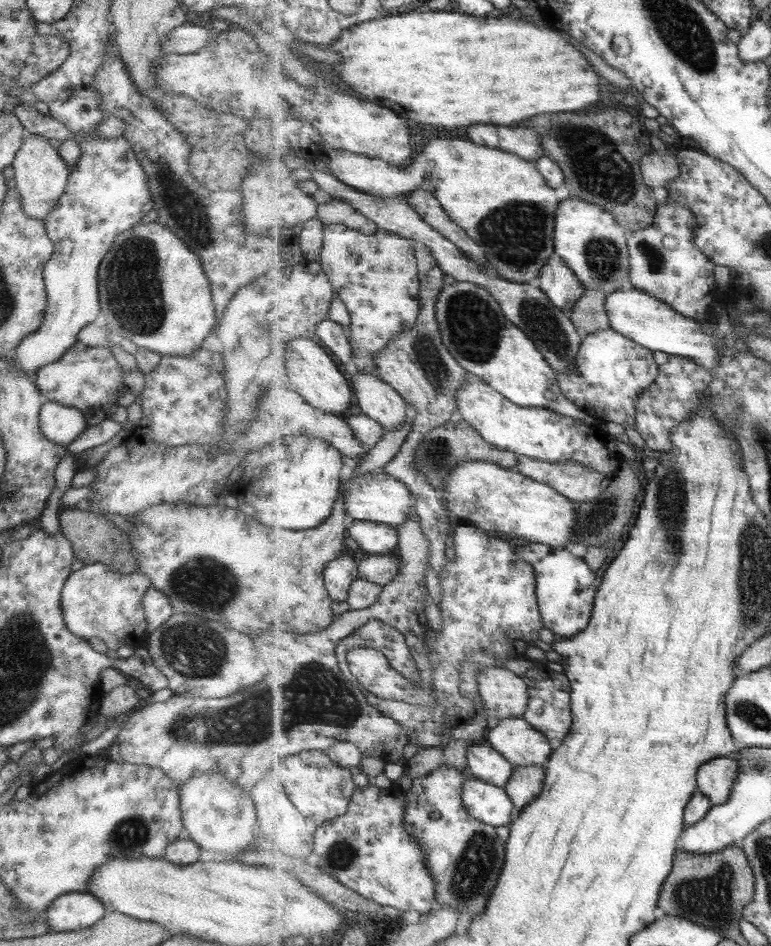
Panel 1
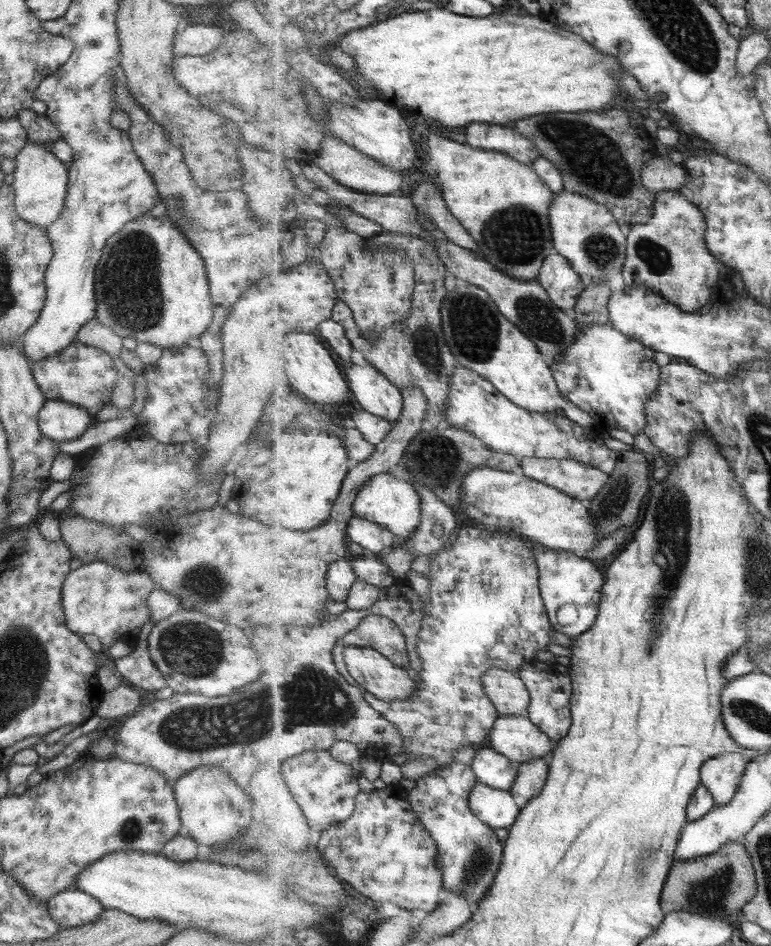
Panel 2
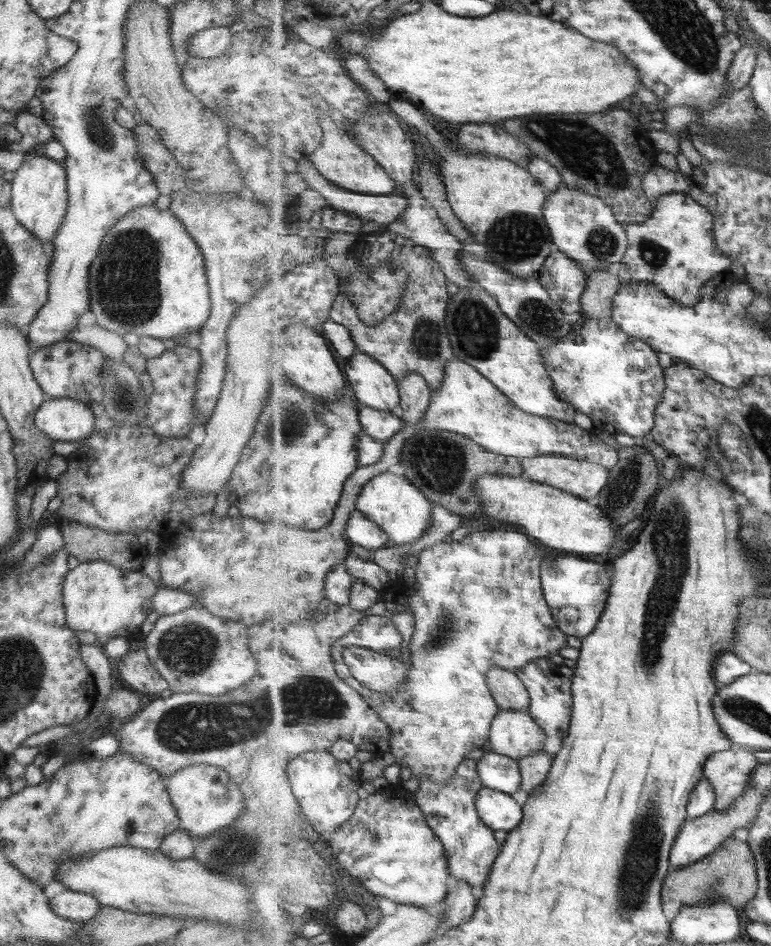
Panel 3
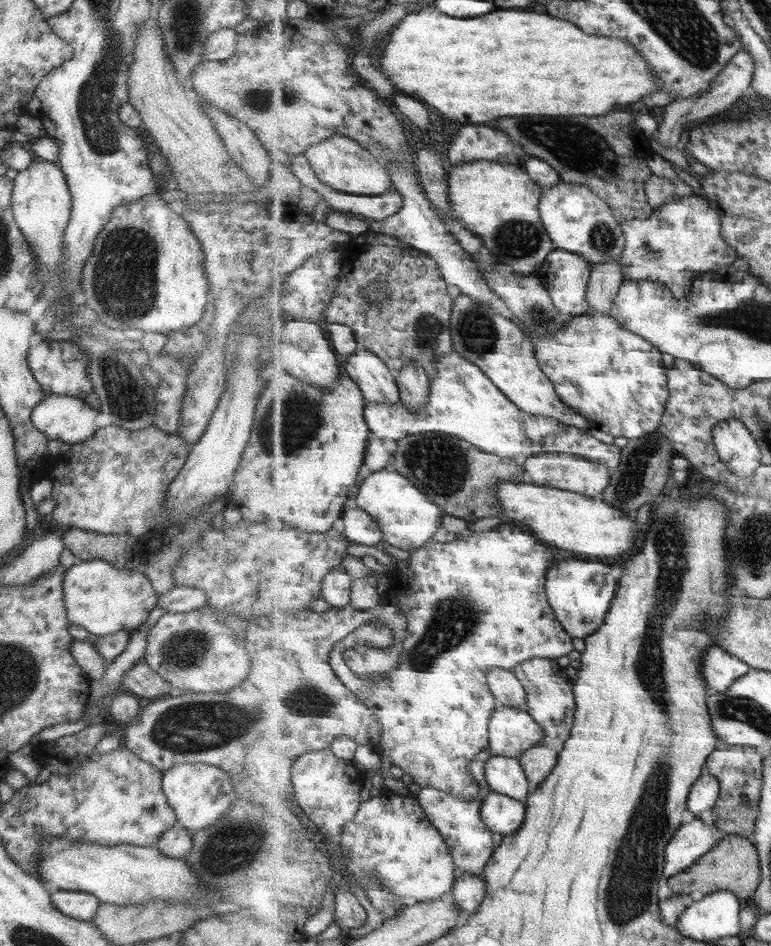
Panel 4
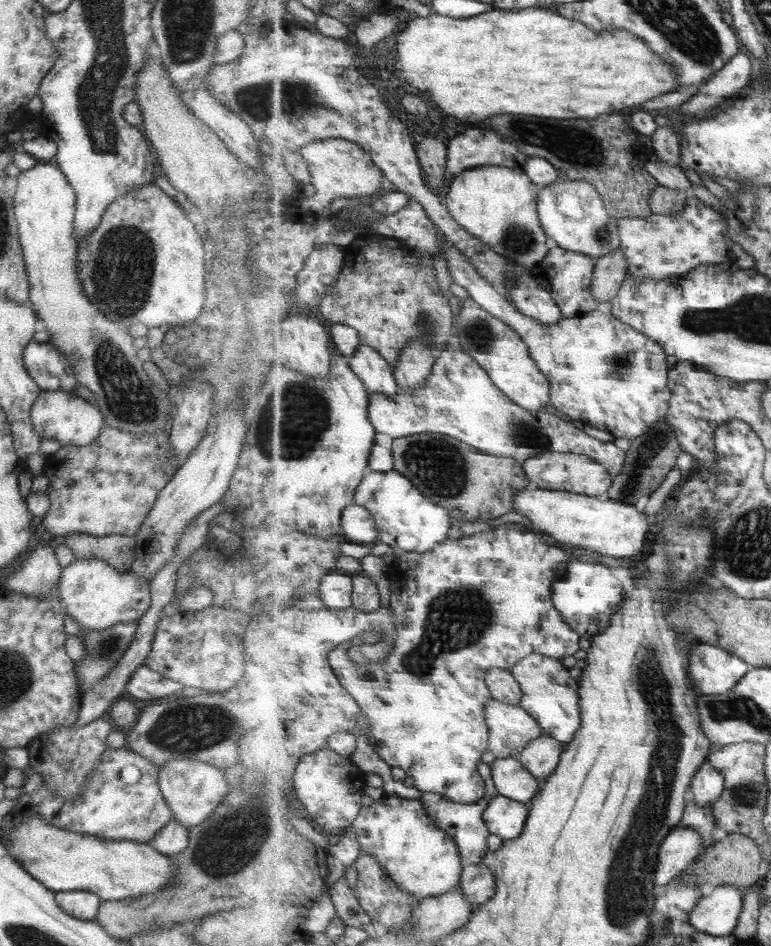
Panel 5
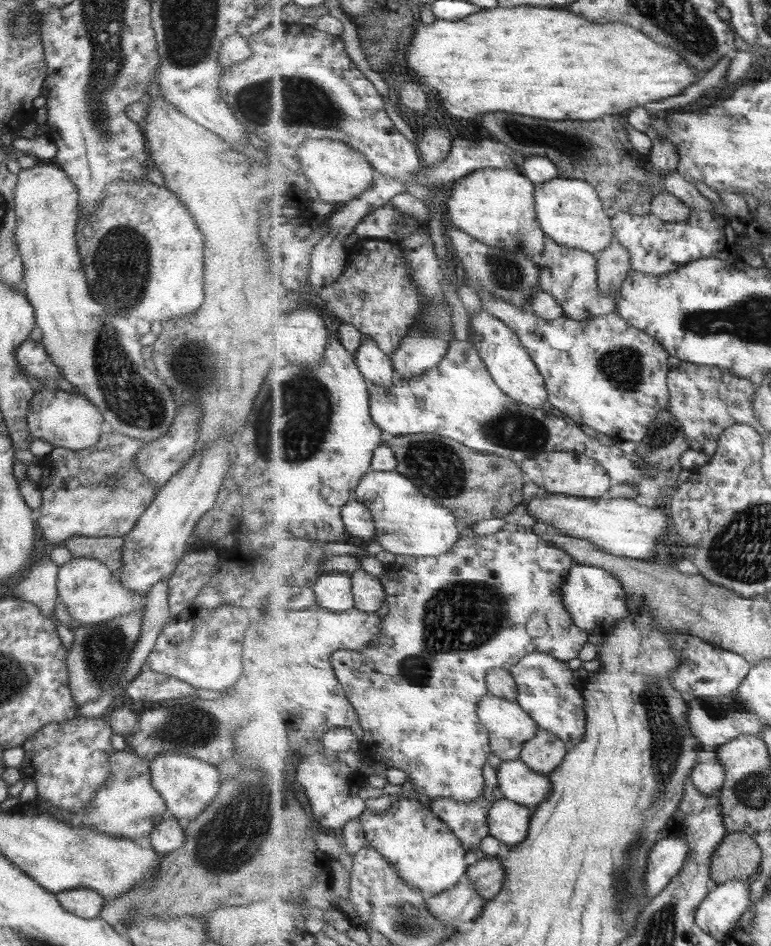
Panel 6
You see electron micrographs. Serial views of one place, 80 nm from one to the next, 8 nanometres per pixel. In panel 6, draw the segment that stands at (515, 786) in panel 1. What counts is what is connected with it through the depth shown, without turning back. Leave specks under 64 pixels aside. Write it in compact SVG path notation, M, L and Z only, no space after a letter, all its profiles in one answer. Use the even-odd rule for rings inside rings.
M540 729L533 740L524 744L520 759L539 774L549 775L568 755L567 744L556 734Z

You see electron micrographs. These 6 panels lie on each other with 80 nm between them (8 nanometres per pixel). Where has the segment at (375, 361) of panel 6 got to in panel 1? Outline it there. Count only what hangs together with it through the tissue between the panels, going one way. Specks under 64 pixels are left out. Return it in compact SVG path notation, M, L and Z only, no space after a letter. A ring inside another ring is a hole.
M352 371L352 387L358 406L384 426L385 432L401 428L408 420L411 406L385 380L369 373Z

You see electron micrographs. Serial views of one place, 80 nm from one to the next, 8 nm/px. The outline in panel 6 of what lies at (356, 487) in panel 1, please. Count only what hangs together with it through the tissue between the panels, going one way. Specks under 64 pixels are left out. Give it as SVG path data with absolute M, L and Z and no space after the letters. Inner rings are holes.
M369 471L356 488L356 499L372 510L377 526L375 540L385 551L396 555L434 557L449 552L461 538L453 511L437 499L429 498L412 478L400 471Z

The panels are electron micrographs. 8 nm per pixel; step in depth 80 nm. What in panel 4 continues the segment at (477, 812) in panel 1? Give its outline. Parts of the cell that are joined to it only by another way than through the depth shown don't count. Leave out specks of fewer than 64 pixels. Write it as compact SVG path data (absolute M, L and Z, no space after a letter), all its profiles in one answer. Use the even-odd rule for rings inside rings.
M491 791L483 802L481 817L491 831L503 837L512 835L517 830L521 830L521 826L524 826L526 804L524 801Z

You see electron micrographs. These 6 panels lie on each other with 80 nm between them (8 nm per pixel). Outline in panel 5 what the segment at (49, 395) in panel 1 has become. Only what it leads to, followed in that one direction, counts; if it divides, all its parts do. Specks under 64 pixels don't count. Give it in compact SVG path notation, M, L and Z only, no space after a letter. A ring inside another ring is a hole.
M32 340L23 349L22 361L25 372L29 374L29 377L37 384L40 390L74 394L73 388L78 384L75 382L75 378L73 378L71 368L69 368L70 364L66 361L65 357L62 357L61 353L53 350L53 346L49 346L47 343L37 343Z

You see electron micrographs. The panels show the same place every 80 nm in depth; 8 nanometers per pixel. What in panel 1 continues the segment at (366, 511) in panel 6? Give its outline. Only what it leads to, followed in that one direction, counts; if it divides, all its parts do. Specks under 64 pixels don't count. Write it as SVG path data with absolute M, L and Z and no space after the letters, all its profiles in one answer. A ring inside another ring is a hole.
M349 521L348 535L369 555L395 554L398 549L398 530L378 522Z

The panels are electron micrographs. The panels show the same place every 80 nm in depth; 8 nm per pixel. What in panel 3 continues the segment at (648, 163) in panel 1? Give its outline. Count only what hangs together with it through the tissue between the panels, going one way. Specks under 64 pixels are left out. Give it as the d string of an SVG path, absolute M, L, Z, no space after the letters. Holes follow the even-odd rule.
M654 164L643 176L644 191L653 203L666 194L686 193L692 188L692 180L685 173L673 172L665 166Z

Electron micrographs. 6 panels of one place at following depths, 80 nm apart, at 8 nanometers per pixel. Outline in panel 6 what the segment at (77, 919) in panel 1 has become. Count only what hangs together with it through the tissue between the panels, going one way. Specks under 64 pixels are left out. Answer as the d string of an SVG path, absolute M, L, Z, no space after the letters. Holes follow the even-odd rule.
M88 888L69 889L55 895L58 903L66 911L84 919L99 916L104 904L102 897Z

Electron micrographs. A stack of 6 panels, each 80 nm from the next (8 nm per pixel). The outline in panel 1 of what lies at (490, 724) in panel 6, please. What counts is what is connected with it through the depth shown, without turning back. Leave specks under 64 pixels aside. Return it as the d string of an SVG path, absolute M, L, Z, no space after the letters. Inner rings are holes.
M523 717L499 721L497 726L487 732L485 740L505 755L515 767L545 767L554 751L549 746L549 738Z

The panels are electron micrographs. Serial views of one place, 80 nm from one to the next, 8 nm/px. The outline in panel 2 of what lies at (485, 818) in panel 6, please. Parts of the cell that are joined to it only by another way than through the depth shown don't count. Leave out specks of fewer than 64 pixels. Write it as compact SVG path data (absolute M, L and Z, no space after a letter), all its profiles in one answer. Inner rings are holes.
M451 763L416 781L417 786L409 792L408 801L439 849L444 888L460 892L476 908L496 881L504 858L504 842L469 807L469 796L479 781L477 775L471 764Z

